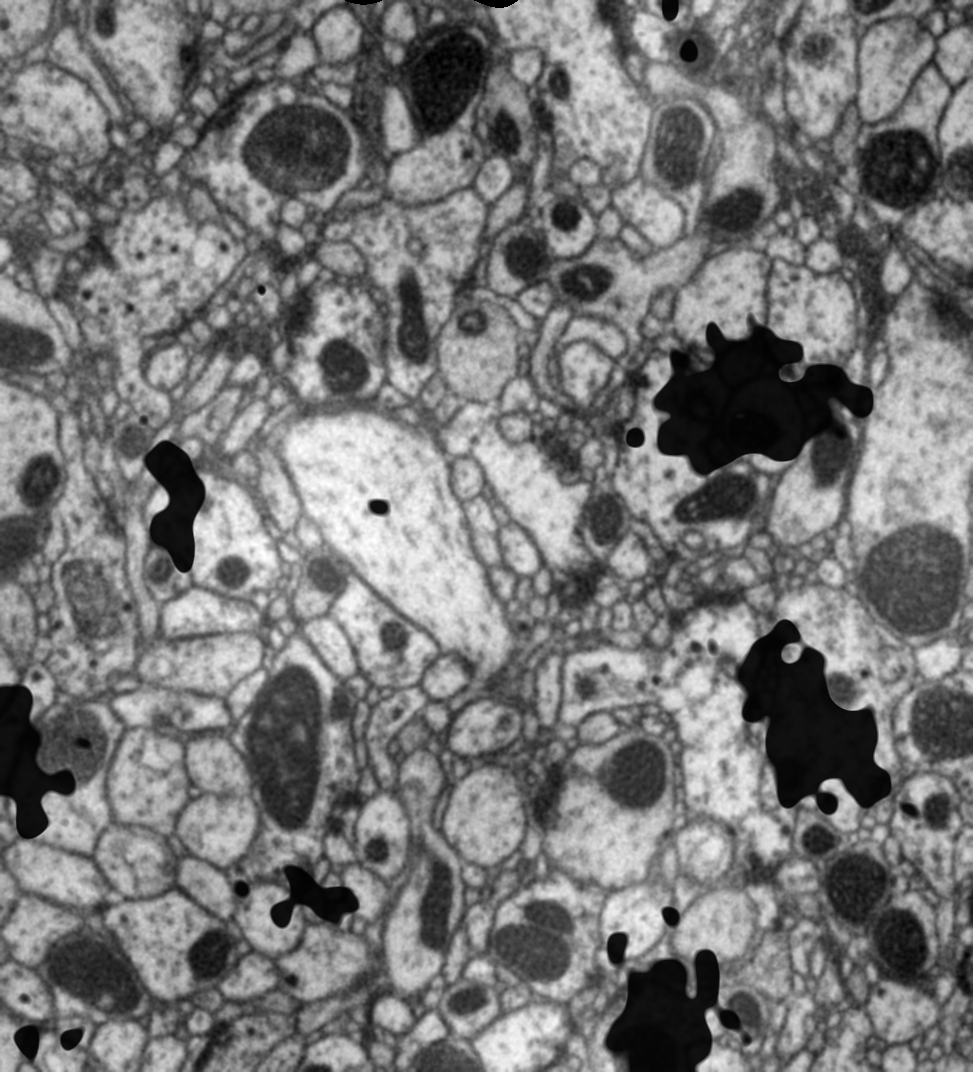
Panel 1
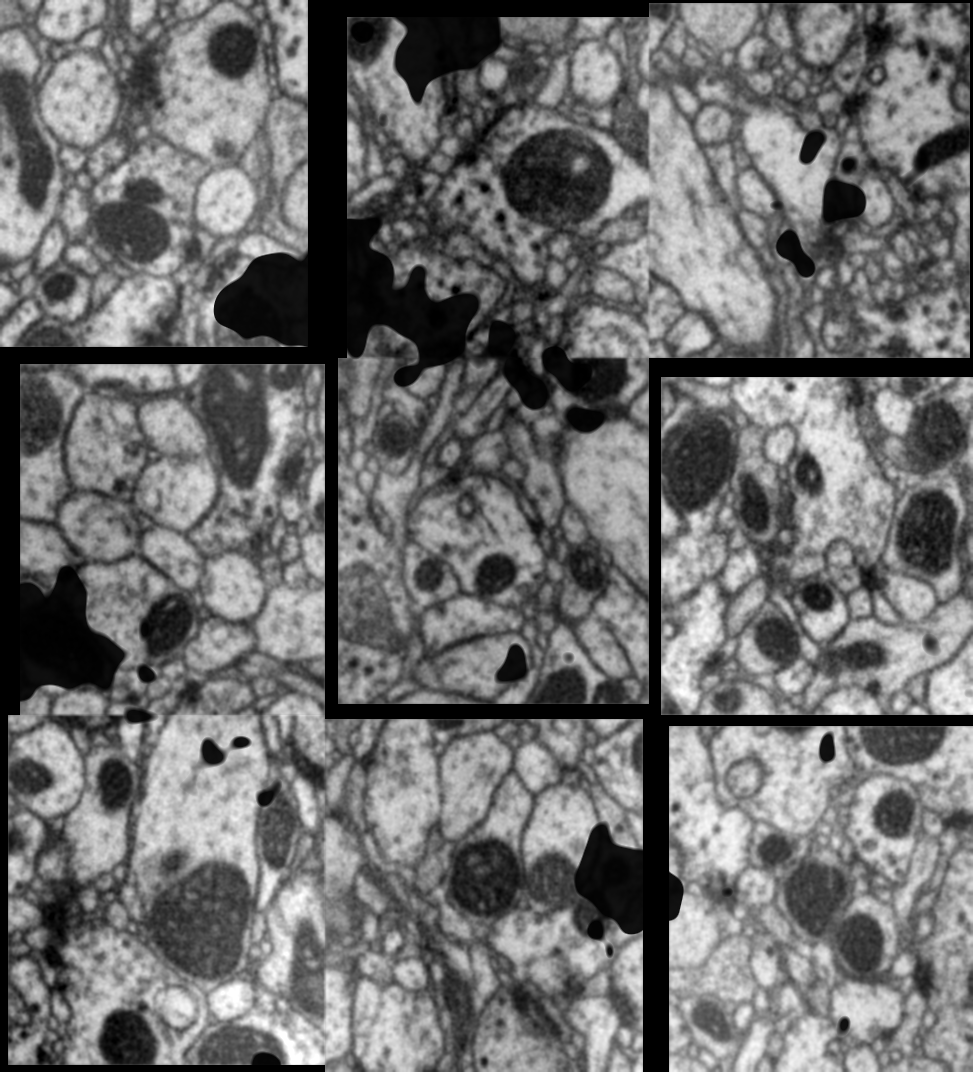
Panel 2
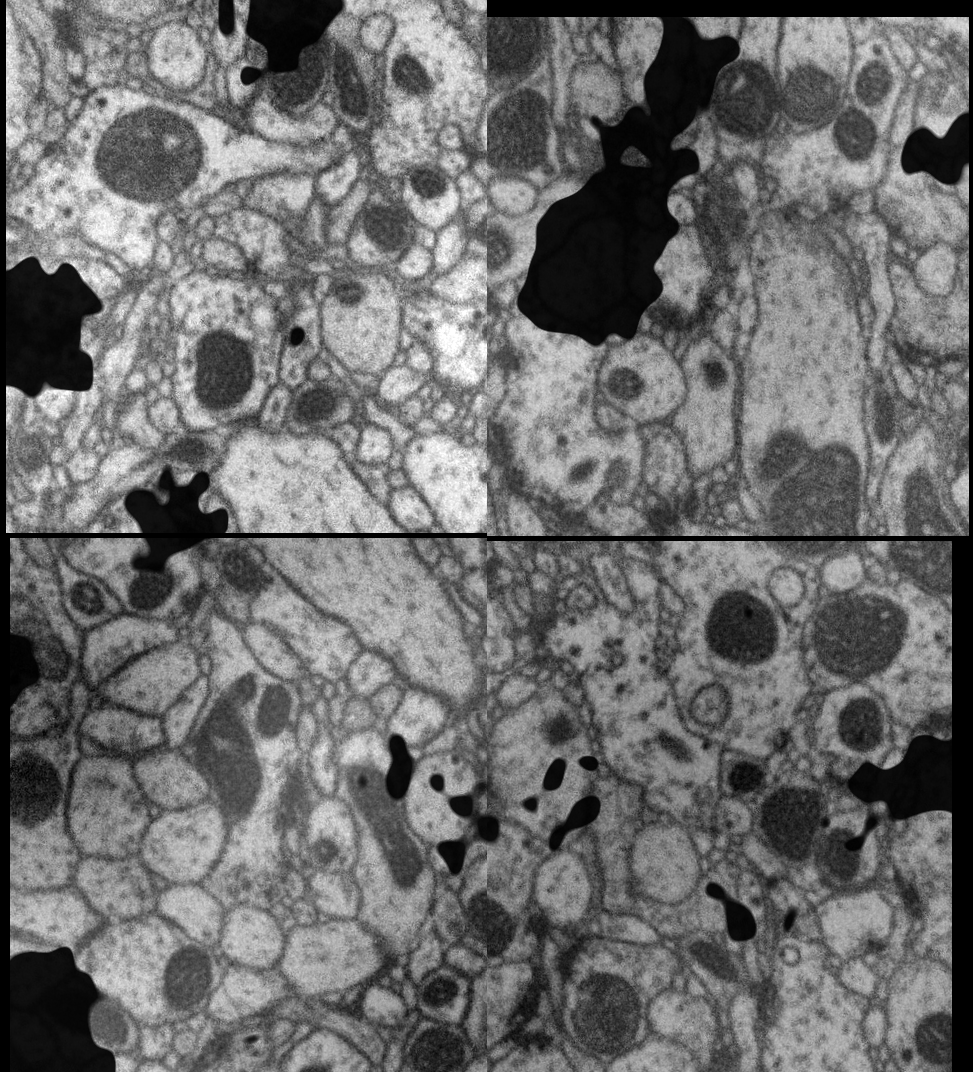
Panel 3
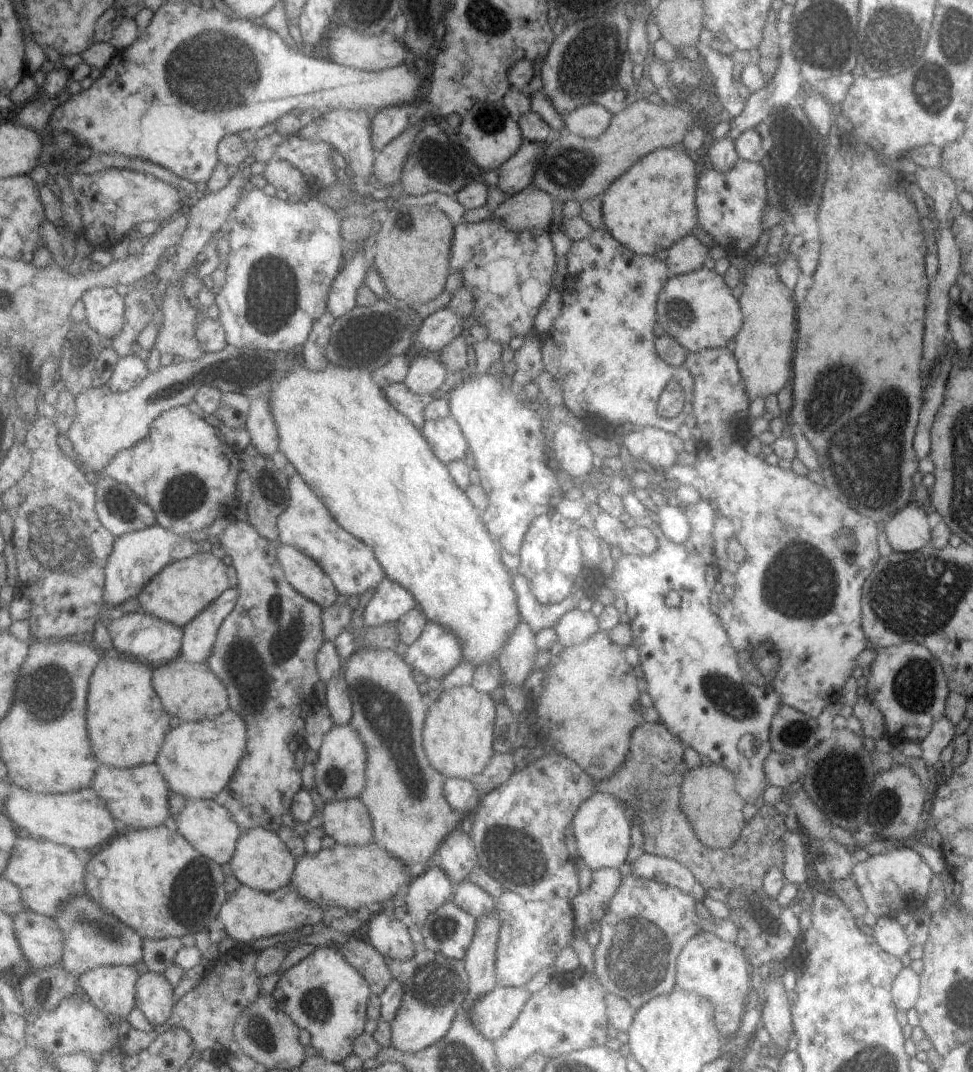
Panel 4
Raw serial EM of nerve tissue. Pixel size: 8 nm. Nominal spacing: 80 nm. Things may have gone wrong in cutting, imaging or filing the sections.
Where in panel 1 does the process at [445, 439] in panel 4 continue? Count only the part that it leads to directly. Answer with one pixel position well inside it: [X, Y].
[521, 553]

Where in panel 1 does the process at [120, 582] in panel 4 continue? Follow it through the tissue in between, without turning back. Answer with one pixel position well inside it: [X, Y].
[196, 613]

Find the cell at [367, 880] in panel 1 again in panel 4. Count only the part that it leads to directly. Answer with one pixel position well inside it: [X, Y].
[347, 822]

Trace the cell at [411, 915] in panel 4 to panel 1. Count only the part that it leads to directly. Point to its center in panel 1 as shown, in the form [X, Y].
[461, 952]

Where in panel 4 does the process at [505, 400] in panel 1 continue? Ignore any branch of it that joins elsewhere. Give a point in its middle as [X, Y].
[440, 328]

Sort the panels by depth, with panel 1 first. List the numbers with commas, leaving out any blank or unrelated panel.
1, 2, 3, 4

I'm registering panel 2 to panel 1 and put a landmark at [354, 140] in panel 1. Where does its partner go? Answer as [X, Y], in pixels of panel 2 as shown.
[615, 165]

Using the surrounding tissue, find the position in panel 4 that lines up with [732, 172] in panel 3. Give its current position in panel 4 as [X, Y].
[806, 111]

